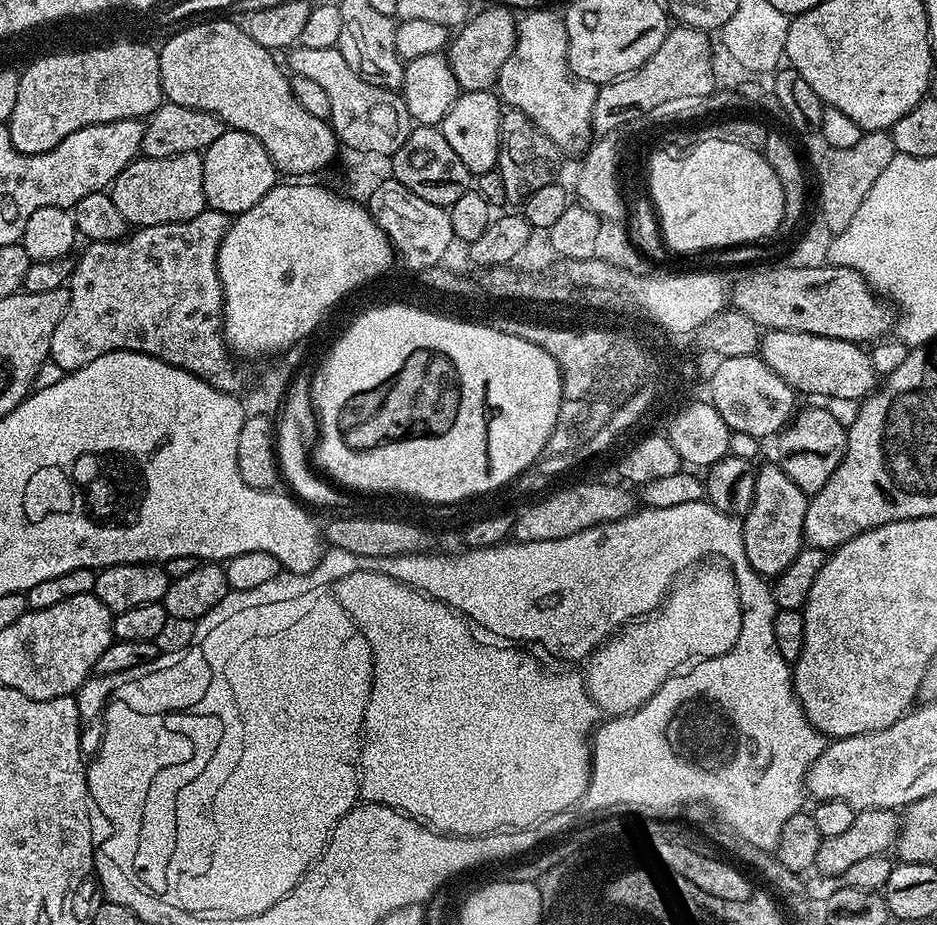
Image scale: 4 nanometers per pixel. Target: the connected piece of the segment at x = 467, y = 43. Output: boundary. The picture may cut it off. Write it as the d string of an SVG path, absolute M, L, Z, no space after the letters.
M484 8L451 37L446 55L460 89L464 92L487 92L495 85L506 58L510 58L510 50L514 50L516 45L517 27L517 17L512 17L506 9Z

